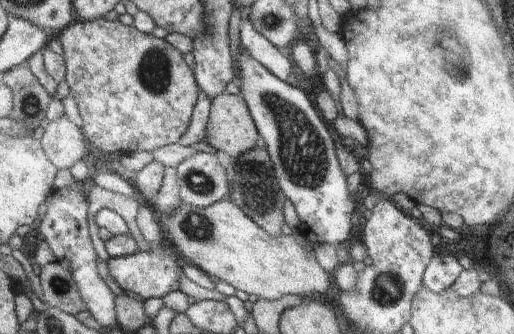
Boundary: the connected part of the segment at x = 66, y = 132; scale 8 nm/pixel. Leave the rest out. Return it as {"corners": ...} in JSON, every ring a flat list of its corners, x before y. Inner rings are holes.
{"corners":[[66,114,50,121,41,139,42,147,58,169,71,169,88,154,88,141,81,127,68,120]]}

